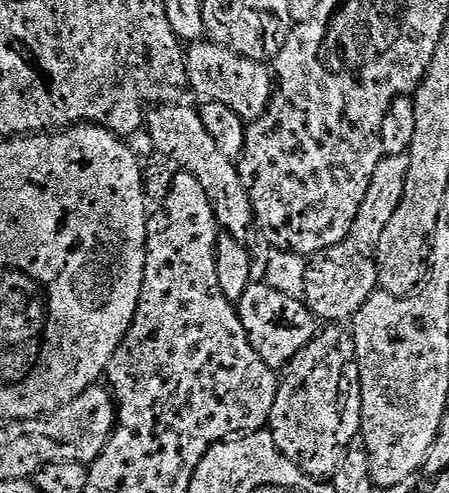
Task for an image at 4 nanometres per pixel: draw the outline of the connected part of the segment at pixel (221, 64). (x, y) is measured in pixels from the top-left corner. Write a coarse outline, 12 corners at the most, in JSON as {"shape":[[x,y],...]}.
{"shape":[[213,42],[186,52],[190,88],[245,122],[270,107],[261,60]]}

